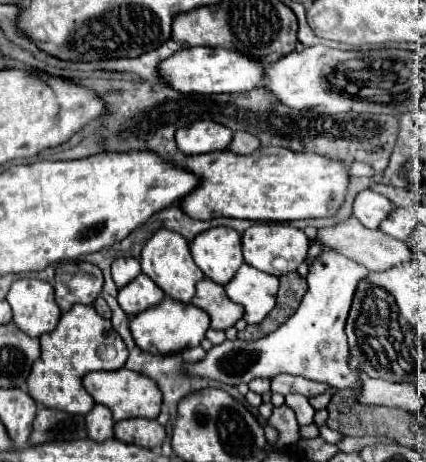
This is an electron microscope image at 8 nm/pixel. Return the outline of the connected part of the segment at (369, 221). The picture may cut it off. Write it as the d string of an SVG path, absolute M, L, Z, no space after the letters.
M362 191L354 201L354 217L368 229L378 229L380 223L396 209L396 205L376 191Z

